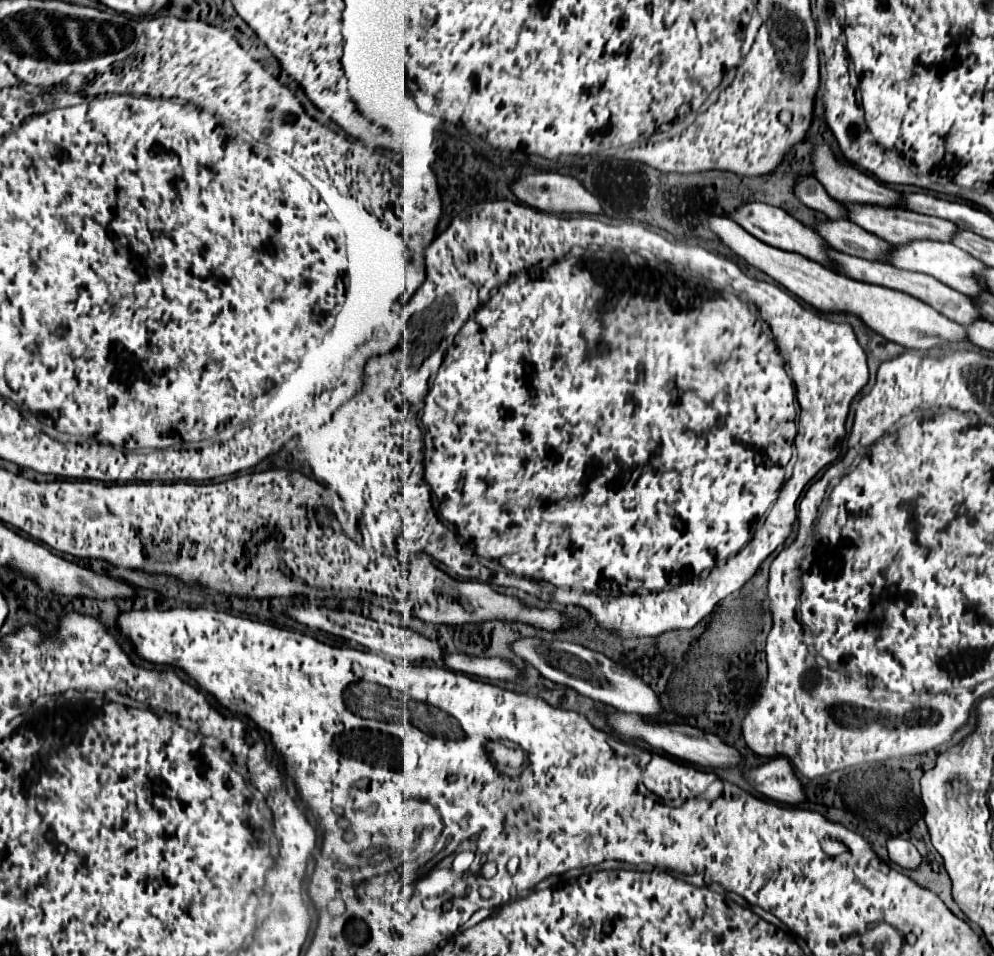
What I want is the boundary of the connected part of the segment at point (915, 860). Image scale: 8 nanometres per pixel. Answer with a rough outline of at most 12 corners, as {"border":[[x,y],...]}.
{"border":[[902,837],[887,841],[889,860],[917,869],[919,851]]}

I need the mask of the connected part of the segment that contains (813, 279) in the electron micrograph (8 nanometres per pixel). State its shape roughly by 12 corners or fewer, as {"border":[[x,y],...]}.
{"border":[[727,217],[709,229],[737,257],[819,311],[849,311],[927,351],[963,325],[907,293],[853,281],[769,247]]}

